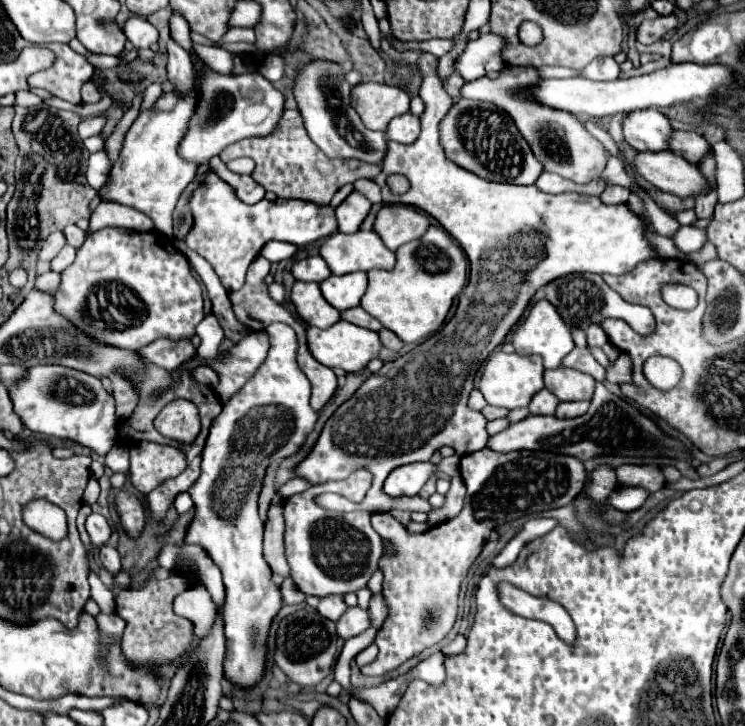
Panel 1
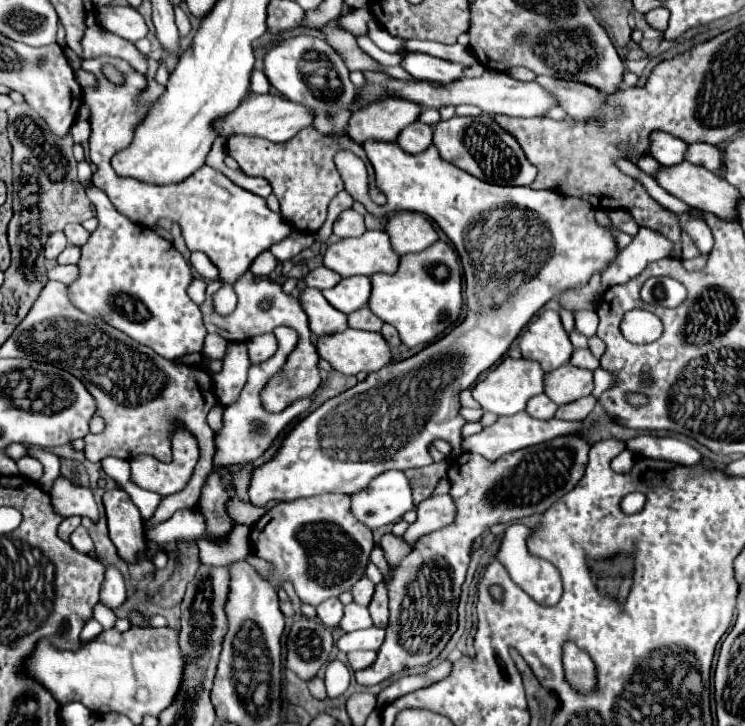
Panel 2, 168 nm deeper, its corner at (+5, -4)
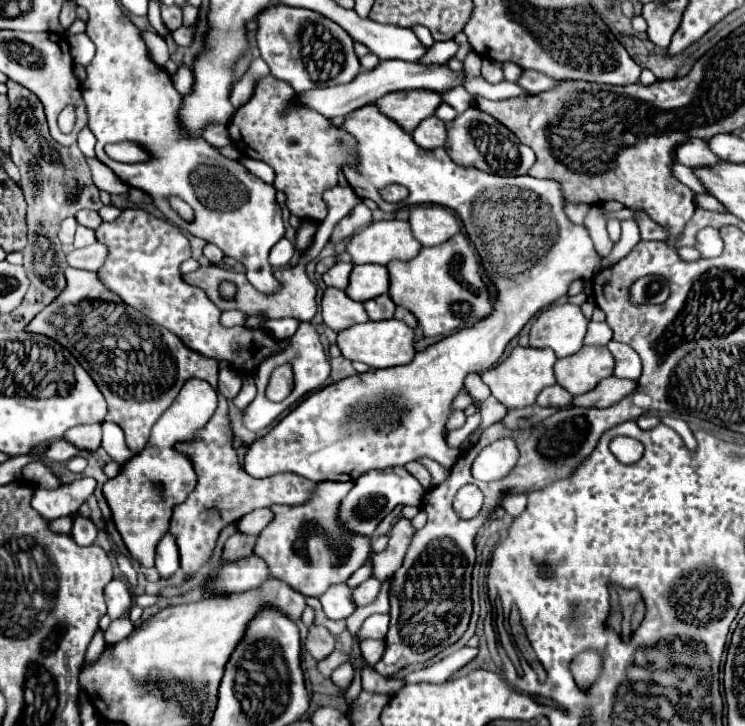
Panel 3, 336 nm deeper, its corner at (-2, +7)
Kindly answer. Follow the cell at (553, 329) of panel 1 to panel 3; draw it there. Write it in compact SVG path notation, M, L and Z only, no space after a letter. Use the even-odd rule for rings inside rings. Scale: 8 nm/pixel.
M570 302L542 310L530 328L530 346L552 348L558 358L576 354L584 346L588 318Z

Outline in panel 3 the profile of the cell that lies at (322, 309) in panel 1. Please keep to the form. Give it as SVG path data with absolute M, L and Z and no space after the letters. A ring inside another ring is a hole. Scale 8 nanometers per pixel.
M328 288L322 296L322 318L324 324L328 328L332 328L334 332L346 330L350 324L360 324L360 322L368 322L368 314L362 306L362 302L356 302L352 298L346 296L346 292L338 290L338 288Z

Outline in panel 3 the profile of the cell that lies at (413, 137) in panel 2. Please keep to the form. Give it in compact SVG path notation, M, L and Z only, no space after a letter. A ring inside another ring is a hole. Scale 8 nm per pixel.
M430 116L414 130L412 138L424 150L442 148L446 144L446 124L436 116Z

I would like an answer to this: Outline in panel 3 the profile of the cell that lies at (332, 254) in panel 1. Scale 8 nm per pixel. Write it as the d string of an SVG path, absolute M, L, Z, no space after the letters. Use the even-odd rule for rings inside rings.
M406 220L370 222L354 234L346 246L354 264L382 264L390 260L412 260L422 244L414 238Z

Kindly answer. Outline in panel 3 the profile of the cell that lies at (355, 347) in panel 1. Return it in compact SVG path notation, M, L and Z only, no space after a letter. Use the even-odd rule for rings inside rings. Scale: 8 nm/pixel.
M382 320L382 322L364 322L364 324L356 324L350 326L342 332L338 332L338 346L342 350L342 356L348 360L358 360L368 364L370 368L378 370L378 368L390 368L390 366L400 366L400 364L408 364L414 354L414 328L410 328L408 324L400 322L400 320Z

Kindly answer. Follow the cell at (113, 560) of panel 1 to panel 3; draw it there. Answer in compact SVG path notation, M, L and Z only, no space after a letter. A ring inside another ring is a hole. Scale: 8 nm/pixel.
M114 578L106 586L106 604L108 604L108 616L112 620L118 620L118 618L126 616L130 612L130 604L132 604L128 584L122 582L120 578Z

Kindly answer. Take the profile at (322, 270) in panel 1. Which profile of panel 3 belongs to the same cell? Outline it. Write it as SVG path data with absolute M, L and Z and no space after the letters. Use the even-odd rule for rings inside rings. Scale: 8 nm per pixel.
M336 262L334 268L330 268L322 278L326 282L326 286L338 288L338 290L346 290L348 288L348 276L352 272L352 264L346 262Z

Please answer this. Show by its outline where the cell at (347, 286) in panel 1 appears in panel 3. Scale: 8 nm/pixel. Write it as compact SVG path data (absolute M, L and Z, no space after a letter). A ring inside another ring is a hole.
M362 264L362 266L354 266L346 294L352 300L364 302L364 300L376 298L380 294L386 294L388 288L390 288L390 276L388 276L386 266Z

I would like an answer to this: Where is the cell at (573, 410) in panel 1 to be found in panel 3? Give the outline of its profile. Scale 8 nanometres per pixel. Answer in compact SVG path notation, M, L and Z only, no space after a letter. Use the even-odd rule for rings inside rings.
M610 376L610 378L602 380L592 392L576 396L572 404L574 406L586 406L586 408L590 408L590 406L594 406L594 408L606 408L606 406L616 404L624 396L632 394L636 390L636 384L638 384L636 380L626 380L626 378Z

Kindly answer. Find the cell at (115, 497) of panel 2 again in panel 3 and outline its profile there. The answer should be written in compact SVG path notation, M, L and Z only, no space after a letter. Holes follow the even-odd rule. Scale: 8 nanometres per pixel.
M198 378L184 384L172 406L158 418L152 428L146 448L134 456L128 464L122 464L116 478L110 478L102 486L102 494L110 506L112 520L120 532L132 558L146 568L154 566L154 554L160 538L170 528L172 508L186 500L196 486L196 474L190 460L184 454L174 452L176 442L188 442L194 432L204 428L216 410L216 390Z

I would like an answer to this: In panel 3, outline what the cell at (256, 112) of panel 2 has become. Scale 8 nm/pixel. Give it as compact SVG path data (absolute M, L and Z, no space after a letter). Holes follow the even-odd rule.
M384 60L378 64L378 68L374 68L370 72L360 72L350 84L308 90L308 92L300 94L300 104L320 112L326 118L346 116L348 112L358 110L388 92L412 90L412 88L426 88L426 90L434 90L434 92L444 92L444 90L456 88L456 86L462 86L462 76L464 76L464 72L452 72L448 66L422 66L422 64L404 62L404 60Z

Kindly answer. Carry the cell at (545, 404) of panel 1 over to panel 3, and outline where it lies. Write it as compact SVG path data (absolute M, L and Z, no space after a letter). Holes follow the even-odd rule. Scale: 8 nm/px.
M554 384L554 386L550 386L550 388L544 388L542 392L540 392L540 396L538 396L538 404L540 406L552 406L552 408L564 408L564 406L570 406L572 404L572 394L566 390L566 388L562 388L560 384Z

